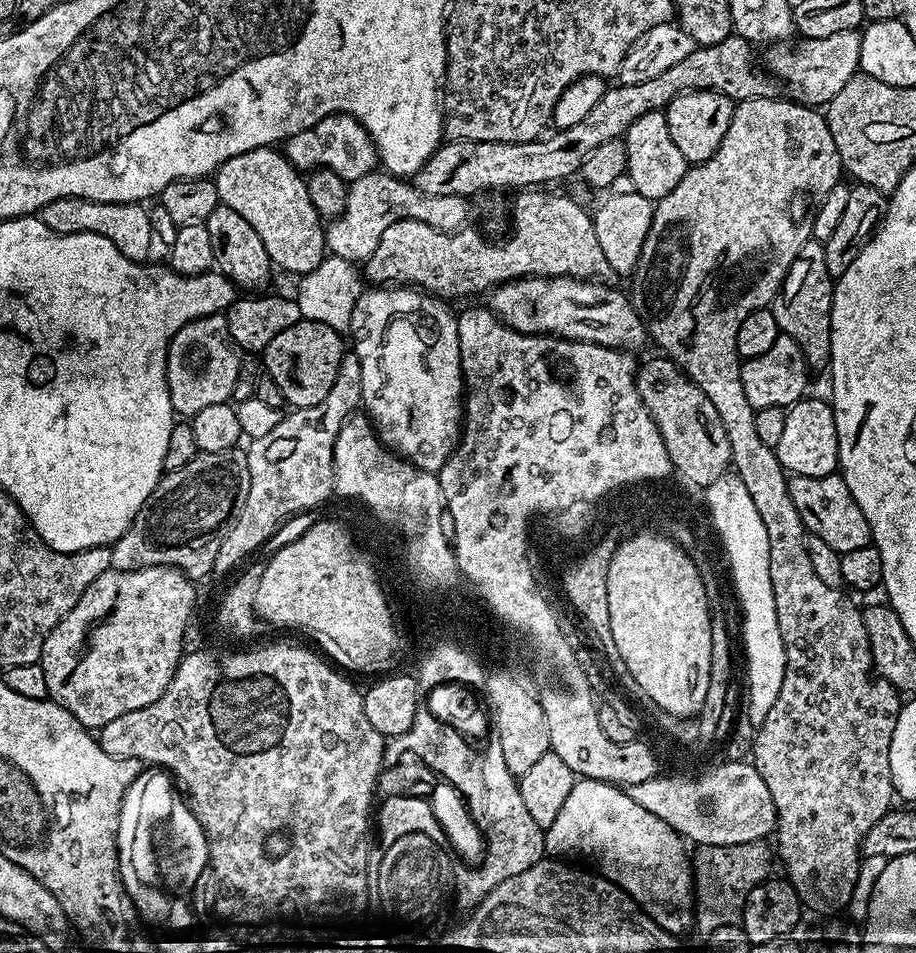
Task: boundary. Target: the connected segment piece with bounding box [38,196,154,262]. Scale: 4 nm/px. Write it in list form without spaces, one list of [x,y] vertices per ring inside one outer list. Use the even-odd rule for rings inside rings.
[[[77,196],[70,198],[54,198],[54,202],[46,202],[39,210],[39,218],[46,226],[50,226],[52,232],[58,234],[102,234],[102,238],[110,238],[122,254],[131,260],[147,261],[148,255],[152,252],[154,237],[149,209],[143,203],[115,204],[114,202],[94,202],[93,200],[83,200]]]

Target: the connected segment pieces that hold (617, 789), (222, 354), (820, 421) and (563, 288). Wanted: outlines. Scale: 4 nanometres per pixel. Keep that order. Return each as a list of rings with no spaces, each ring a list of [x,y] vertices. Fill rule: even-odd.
[[[577,779],[576,787],[570,790],[570,795],[566,797],[566,802],[562,805],[562,810],[558,810],[558,818],[554,818],[552,827],[544,829],[544,851],[548,854],[560,854],[556,852],[568,852],[567,859],[572,862],[584,862],[580,860],[589,860],[592,865],[598,869],[599,875],[606,877],[608,880],[615,880],[615,884],[623,888],[629,893],[633,900],[639,903],[640,909],[646,913],[659,928],[664,928],[673,934],[681,934],[688,928],[688,923],[694,920],[694,896],[690,891],[690,875],[693,873],[693,865],[690,863],[690,852],[685,847],[686,841],[683,836],[679,836],[669,824],[662,822],[662,818],[658,818],[654,814],[650,814],[650,810],[645,810],[642,806],[638,806],[638,802],[634,802],[634,798],[630,798],[623,787],[607,784],[601,780],[585,780]]]
[[[224,314],[203,316],[191,320],[174,334],[168,343],[166,378],[170,390],[173,413],[191,418],[206,406],[218,406],[232,400],[234,384],[238,380],[241,349],[236,347],[228,329],[228,317]]]
[[[801,398],[786,411],[786,427],[775,448],[776,456],[785,473],[794,476],[831,476],[840,463],[838,430],[831,403],[824,400]]]
[[[526,276],[523,280],[507,280],[504,284],[497,284],[495,288],[491,289],[489,298],[486,301],[487,307],[492,311],[499,320],[501,320],[506,326],[510,326],[514,330],[519,332],[531,332],[533,334],[551,334],[554,336],[562,336],[565,340],[581,340],[582,342],[590,342],[591,344],[601,344],[607,348],[623,348],[625,350],[637,350],[644,344],[646,344],[646,329],[643,320],[636,312],[635,306],[632,305],[631,299],[627,295],[624,296],[616,288],[607,288],[604,282],[595,282],[592,280],[577,280],[574,276]]]

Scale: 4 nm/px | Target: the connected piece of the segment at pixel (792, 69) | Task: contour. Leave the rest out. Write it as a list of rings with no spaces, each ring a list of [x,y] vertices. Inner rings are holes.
[[[842,30],[842,34],[830,34],[826,38],[801,39],[793,48],[788,42],[769,44],[763,49],[762,64],[781,85],[789,84],[803,103],[826,106],[834,94],[838,94],[838,90],[856,75],[860,67],[860,38],[859,31]]]

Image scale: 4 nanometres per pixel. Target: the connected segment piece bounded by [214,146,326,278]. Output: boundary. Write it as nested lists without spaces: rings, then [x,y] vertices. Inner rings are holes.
[[[269,146],[238,154],[222,162],[214,179],[220,203],[242,214],[242,218],[254,226],[258,238],[262,238],[262,246],[266,246],[266,254],[270,254],[279,271],[281,268],[284,272],[297,272],[296,276],[301,278],[324,261],[325,225],[314,203],[310,202],[305,177],[283,151]]]

